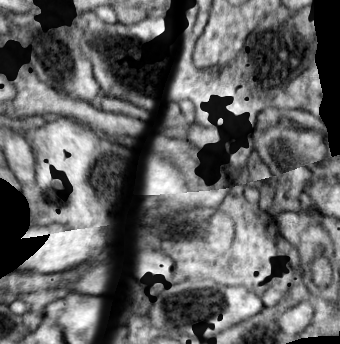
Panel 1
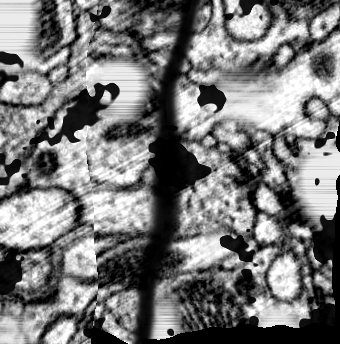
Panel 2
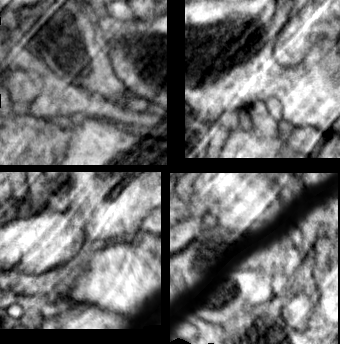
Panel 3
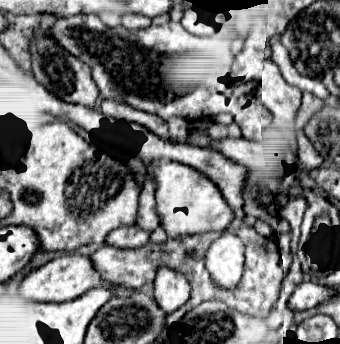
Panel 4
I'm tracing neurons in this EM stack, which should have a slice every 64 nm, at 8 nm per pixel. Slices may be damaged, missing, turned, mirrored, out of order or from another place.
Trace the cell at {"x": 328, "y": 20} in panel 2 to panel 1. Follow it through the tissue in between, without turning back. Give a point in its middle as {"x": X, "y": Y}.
{"x": 299, "y": 89}

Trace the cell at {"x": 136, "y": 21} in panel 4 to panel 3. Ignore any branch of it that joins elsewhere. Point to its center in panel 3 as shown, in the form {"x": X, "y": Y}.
{"x": 144, "y": 9}

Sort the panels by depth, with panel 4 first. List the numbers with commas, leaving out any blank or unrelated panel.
4, 1, 3, 2

